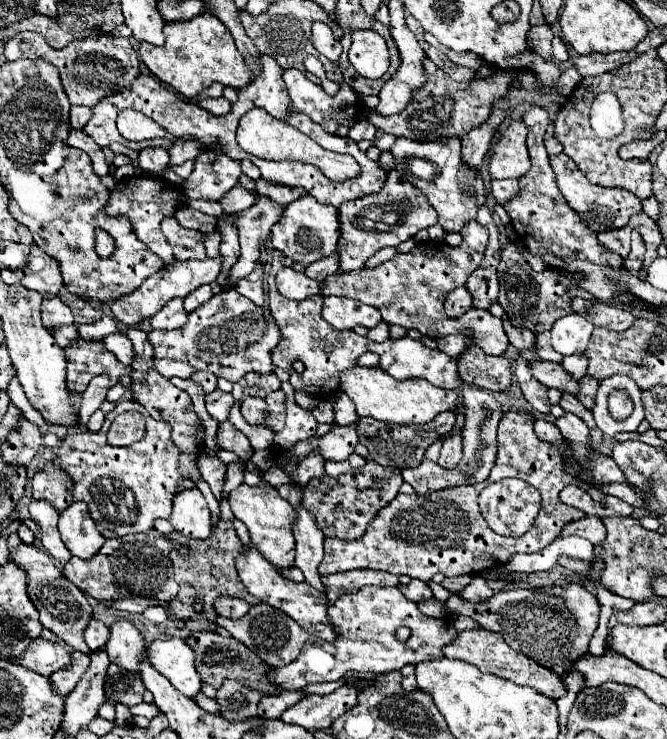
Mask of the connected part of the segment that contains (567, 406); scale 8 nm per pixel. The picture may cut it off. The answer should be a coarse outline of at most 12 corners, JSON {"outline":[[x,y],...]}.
{"outline":[[563,393],[559,405],[595,427],[591,411],[577,397]]}

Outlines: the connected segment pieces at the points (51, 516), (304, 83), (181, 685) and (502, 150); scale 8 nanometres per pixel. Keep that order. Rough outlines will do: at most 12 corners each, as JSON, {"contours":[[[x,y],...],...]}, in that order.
{"contours":[[[45,499],[27,507],[51,557],[71,559],[57,531],[57,509]],[[287,69],[289,109],[327,133],[357,121],[359,99],[347,81],[327,95],[321,85]],[[183,639],[153,641],[151,663],[193,699],[195,651]],[[511,121],[491,149],[493,179],[529,171],[527,127]]]}

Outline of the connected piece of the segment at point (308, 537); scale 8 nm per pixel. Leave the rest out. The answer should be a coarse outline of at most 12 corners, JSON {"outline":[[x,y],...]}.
{"outline":[[299,507],[295,523],[295,567],[305,581],[325,593],[317,571],[323,533]]}

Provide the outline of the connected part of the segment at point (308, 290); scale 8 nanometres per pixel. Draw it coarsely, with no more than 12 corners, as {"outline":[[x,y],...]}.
{"outline":[[291,267],[277,273],[277,289],[287,299],[303,301],[319,285]]}

